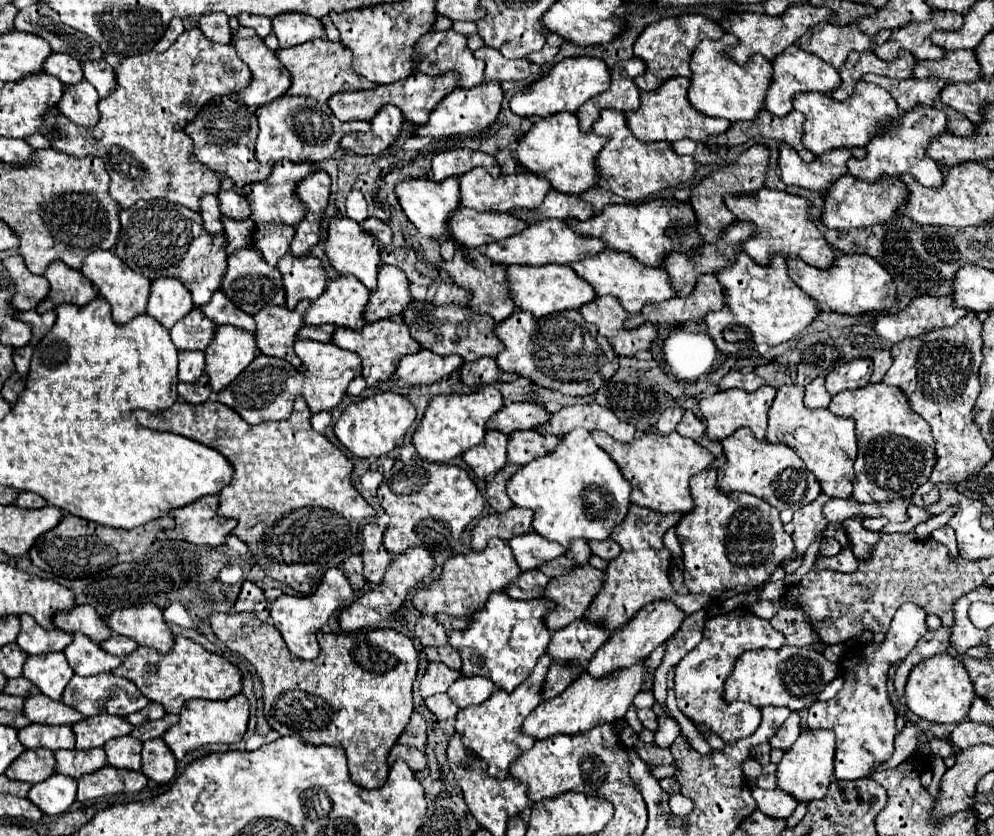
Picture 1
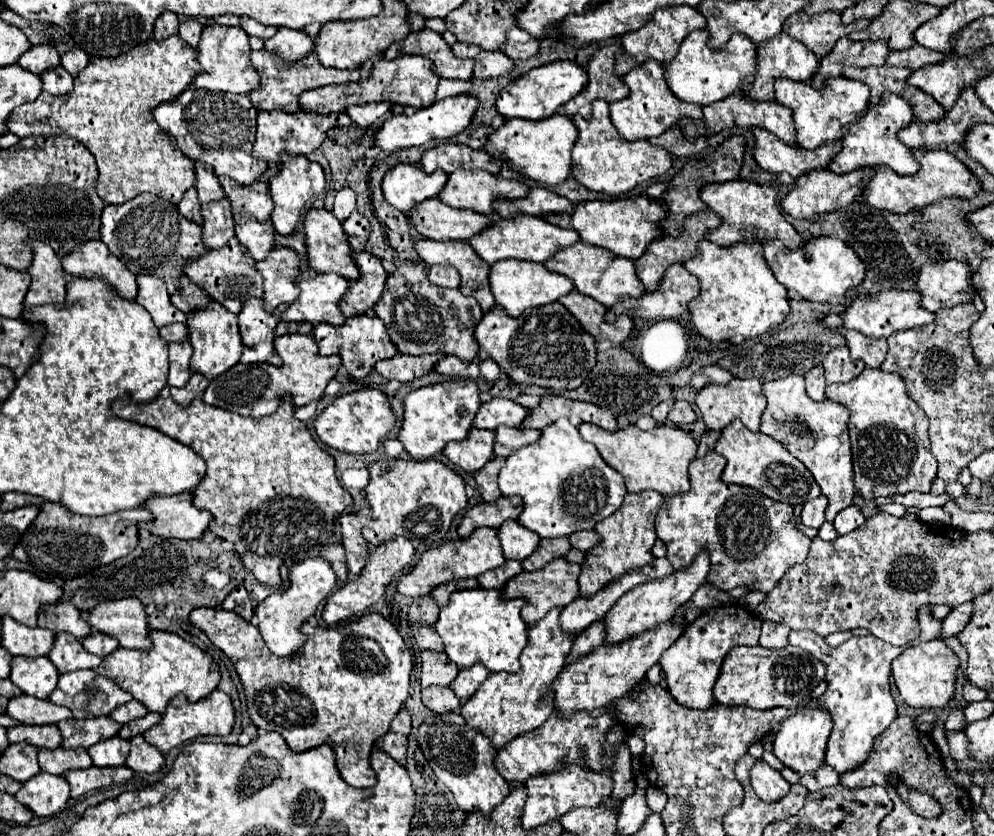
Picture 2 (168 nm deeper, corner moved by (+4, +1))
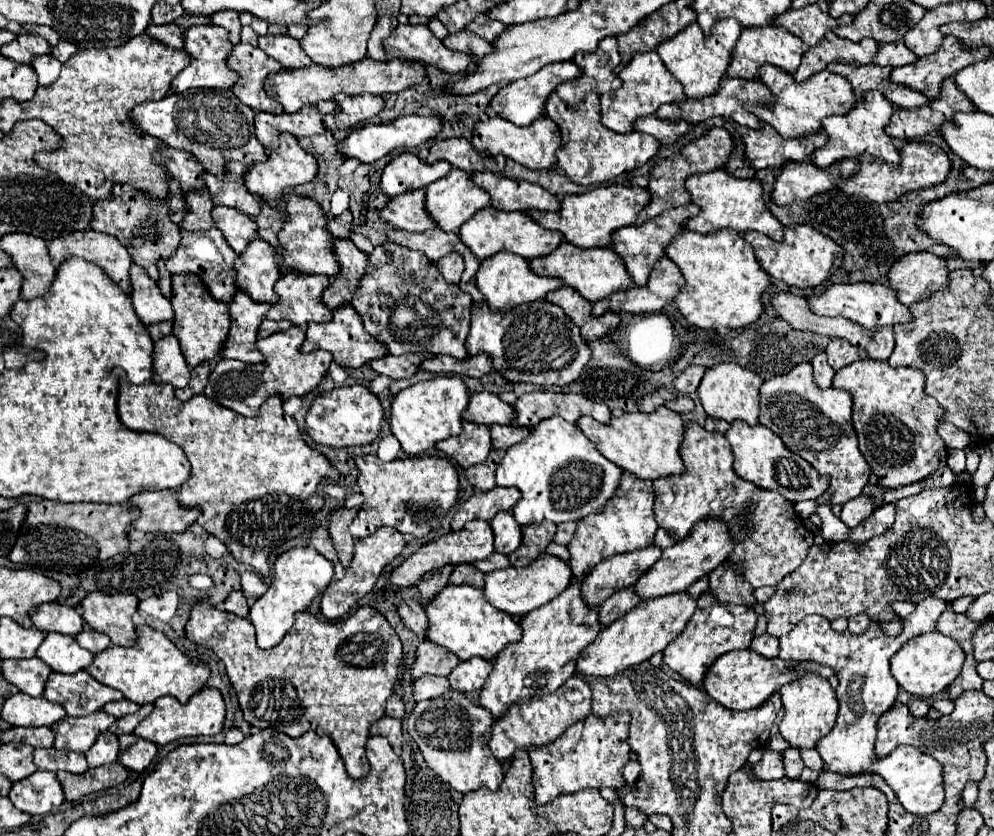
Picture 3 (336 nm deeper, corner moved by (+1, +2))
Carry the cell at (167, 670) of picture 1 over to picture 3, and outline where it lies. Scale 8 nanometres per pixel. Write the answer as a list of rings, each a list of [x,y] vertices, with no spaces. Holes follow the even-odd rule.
[[[138,625],[138,645],[134,647],[108,647],[106,651],[94,655],[94,663],[86,669],[96,681],[114,687],[124,693],[126,699],[144,705],[154,703],[158,697],[172,695],[180,703],[186,703],[192,695],[202,691],[210,679],[210,667],[204,663],[192,661],[184,655],[164,633],[148,627]]]

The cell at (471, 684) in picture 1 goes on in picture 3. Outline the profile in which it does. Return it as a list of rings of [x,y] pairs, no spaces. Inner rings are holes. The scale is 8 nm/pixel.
[[[472,657],[464,663],[458,663],[458,667],[450,673],[448,681],[452,685],[452,689],[462,691],[462,693],[474,693],[480,691],[482,685],[486,683],[488,675],[492,671],[492,663]]]

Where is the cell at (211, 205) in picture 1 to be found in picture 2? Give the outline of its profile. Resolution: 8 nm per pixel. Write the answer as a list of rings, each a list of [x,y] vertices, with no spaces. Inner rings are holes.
[[[189,188],[189,190],[183,194],[183,198],[181,198],[181,202],[177,204],[177,208],[179,208],[179,212],[181,212],[187,220],[191,220],[191,222],[195,222],[195,224],[203,224],[203,218],[201,218],[201,214],[199,214],[201,204],[199,204],[199,200],[197,200],[195,188]]]

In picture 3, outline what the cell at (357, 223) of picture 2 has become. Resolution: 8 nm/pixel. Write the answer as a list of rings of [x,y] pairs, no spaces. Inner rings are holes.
[[[344,211],[342,215],[330,219],[328,229],[330,229],[330,233],[336,239],[348,239],[350,233],[352,233],[352,213],[350,211]]]

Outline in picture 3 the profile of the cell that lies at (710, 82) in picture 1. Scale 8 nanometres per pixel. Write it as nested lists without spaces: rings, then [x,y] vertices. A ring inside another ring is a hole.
[[[722,19],[722,23],[718,23],[718,27],[714,27],[710,39],[706,39],[702,35],[702,29],[696,23],[692,23],[690,27],[680,31],[672,41],[668,39],[666,43],[660,43],[656,53],[664,61],[666,69],[682,83],[684,93],[690,99],[704,99],[704,97],[718,93],[720,81],[728,73],[728,67],[732,61],[732,51],[742,35],[742,29],[744,27],[736,19]]]

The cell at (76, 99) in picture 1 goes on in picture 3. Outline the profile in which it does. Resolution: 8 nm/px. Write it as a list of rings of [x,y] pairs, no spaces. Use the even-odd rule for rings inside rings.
[[[42,55],[42,57],[34,59],[32,67],[34,67],[36,73],[38,73],[38,83],[40,83],[42,87],[48,87],[48,85],[52,85],[52,83],[58,79],[62,63],[58,63],[58,59],[54,59],[52,55]]]

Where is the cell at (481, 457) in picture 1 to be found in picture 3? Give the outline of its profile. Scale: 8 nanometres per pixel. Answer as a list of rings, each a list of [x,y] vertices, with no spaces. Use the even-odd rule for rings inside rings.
[[[464,423],[464,433],[458,437],[448,437],[438,441],[436,447],[444,451],[448,457],[456,459],[464,469],[484,463],[492,449],[490,445],[490,429],[486,425]]]

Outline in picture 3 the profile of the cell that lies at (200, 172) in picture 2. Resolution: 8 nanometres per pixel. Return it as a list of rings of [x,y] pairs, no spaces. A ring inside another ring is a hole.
[[[168,147],[162,157],[156,157],[156,161],[162,161],[168,167],[172,177],[180,181],[180,187],[184,191],[200,191],[202,187],[206,187],[202,179],[204,167],[194,159],[194,155]]]

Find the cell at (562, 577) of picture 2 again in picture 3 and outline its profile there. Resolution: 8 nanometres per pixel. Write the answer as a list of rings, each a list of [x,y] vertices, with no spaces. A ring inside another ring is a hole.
[[[540,555],[530,567],[526,569],[518,569],[518,567],[508,567],[502,571],[492,571],[486,577],[486,587],[484,587],[484,595],[486,599],[500,611],[510,613],[514,617],[524,617],[526,613],[530,613],[532,609],[552,601],[554,597],[558,597],[572,581],[572,569],[566,561],[552,557],[552,555]]]

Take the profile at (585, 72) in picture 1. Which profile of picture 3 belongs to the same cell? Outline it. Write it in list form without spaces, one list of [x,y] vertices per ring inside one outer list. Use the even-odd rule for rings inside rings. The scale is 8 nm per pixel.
[[[564,61],[564,63],[546,65],[546,67],[542,67],[538,73],[534,73],[534,75],[530,75],[530,77],[524,77],[524,79],[518,79],[518,81],[508,83],[506,87],[502,87],[502,89],[494,95],[494,99],[492,99],[492,103],[490,103],[490,109],[492,109],[498,117],[502,117],[502,119],[506,119],[506,121],[510,121],[510,123],[514,123],[514,125],[530,125],[532,121],[536,121],[536,119],[544,113],[544,103],[546,103],[548,97],[556,91],[556,87],[558,87],[560,83],[574,81],[574,79],[580,79],[580,77],[582,77],[582,69],[580,69],[574,61]]]

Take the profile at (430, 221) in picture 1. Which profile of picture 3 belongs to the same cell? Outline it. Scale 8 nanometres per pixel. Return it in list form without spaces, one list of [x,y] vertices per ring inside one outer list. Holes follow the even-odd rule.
[[[402,153],[384,167],[380,187],[390,199],[394,199],[402,193],[428,187],[430,183],[434,183],[434,181],[442,179],[446,173],[450,173],[450,169],[452,167],[446,161],[428,165],[428,163],[420,161],[414,153]]]

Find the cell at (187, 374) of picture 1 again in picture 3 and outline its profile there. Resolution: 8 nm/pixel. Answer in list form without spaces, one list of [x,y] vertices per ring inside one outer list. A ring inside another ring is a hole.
[[[170,333],[154,345],[154,377],[172,387],[186,387],[190,381],[190,367],[186,365],[180,341]]]

